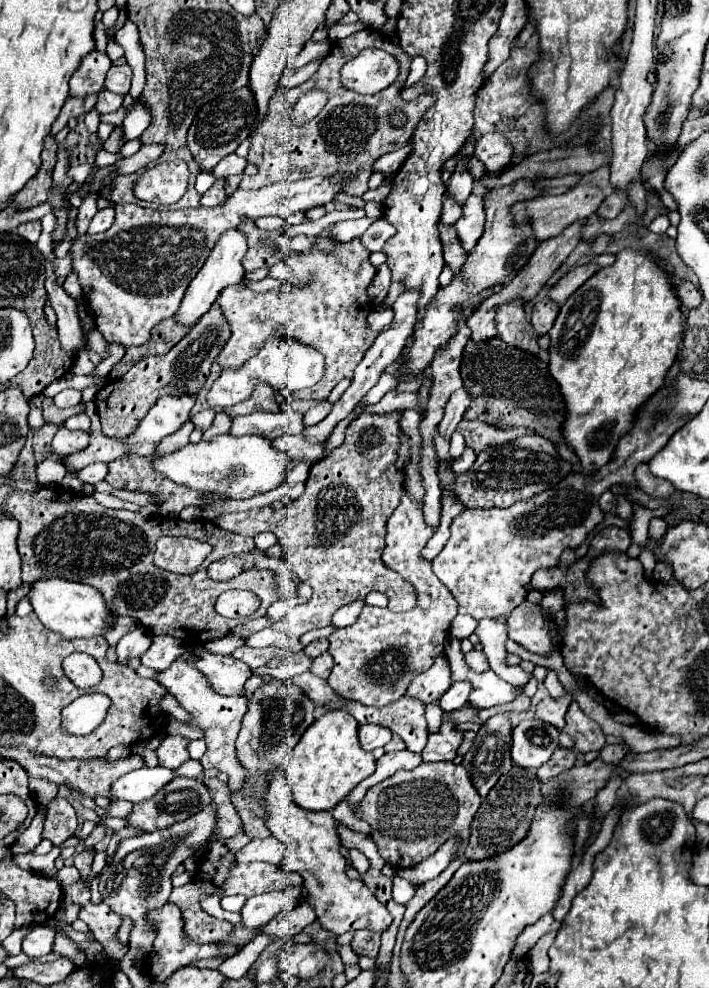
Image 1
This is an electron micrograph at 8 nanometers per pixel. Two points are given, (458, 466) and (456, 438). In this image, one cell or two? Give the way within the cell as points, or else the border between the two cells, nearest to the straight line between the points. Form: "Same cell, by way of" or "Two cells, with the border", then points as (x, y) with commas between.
Two cells, with the border (453, 459), (460, 458), (460, 456), (464, 453), (464, 450), (467, 447)

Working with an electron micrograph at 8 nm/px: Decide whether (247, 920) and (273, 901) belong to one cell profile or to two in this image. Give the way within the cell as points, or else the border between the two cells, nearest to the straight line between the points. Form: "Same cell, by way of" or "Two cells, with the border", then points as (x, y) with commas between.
Same cell, by way of (261, 912)

